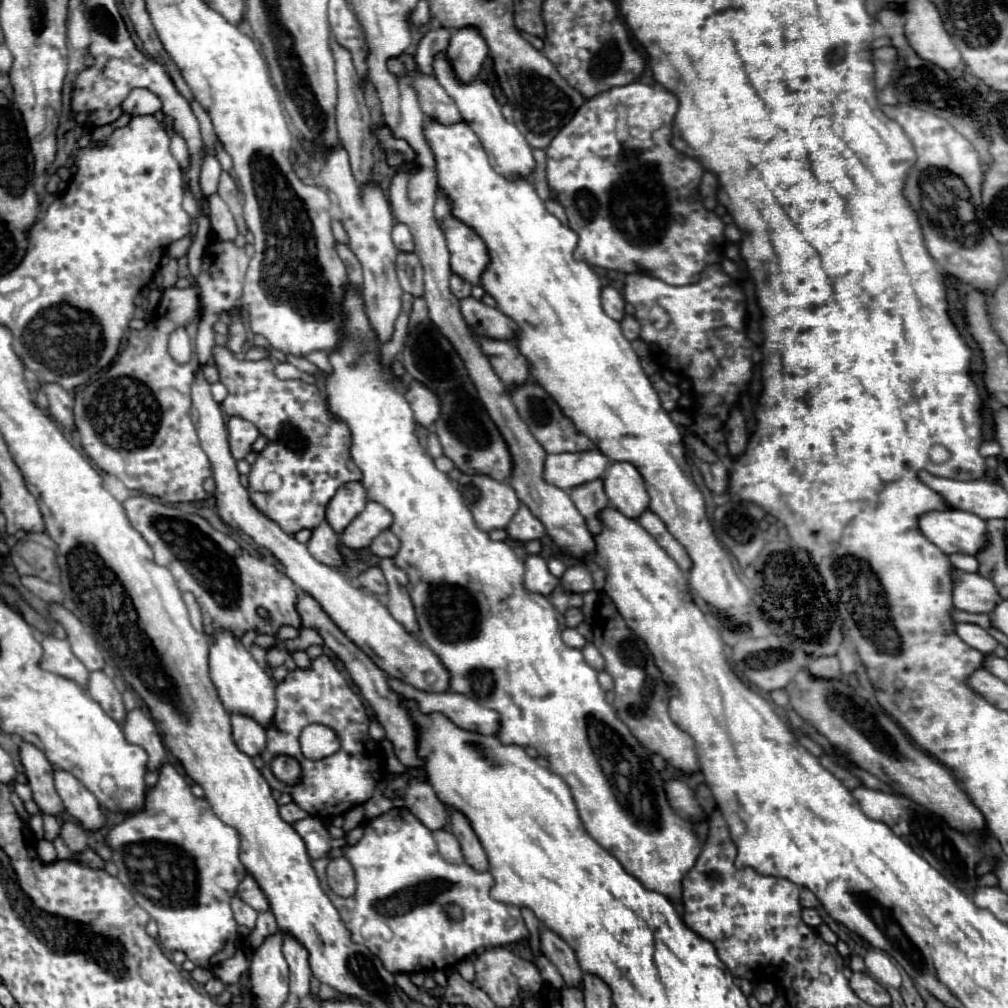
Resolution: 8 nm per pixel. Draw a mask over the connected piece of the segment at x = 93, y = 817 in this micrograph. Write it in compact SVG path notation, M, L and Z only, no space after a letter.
M56 770L54 782L66 812L76 818L84 830L96 832L106 824L106 814L102 812L100 802L86 786L82 786L80 780L76 780L70 772Z

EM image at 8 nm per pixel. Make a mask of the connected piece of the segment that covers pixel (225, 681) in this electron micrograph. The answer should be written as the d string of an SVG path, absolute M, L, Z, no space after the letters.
M214 634L216 642L210 648L210 678L216 686L218 698L230 714L242 714L254 718L262 728L272 726L274 712L276 712L276 698L274 688L276 682L268 674L266 668L260 668L252 654L240 644L234 634Z

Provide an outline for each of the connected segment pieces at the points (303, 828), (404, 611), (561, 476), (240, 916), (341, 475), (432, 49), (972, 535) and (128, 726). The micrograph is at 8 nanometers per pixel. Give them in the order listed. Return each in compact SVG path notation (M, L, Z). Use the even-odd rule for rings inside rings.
M308 816L304 820L298 820L298 822L294 822L294 830L304 840L308 856L312 860L324 858L328 854L328 850L330 850L330 834L328 834L328 830L326 830L326 826L322 824L320 818Z
M382 558L380 560L380 570L388 582L388 594L386 594L386 606L390 610L390 614L402 622L406 626L406 630L416 632L418 630L418 622L416 622L416 614L414 614L414 606L408 594L408 576L402 568L398 568L394 564L392 558Z
M588 450L582 454L564 452L548 454L544 460L544 478L552 486L570 490L594 478L600 478L606 472L608 458L600 450Z
M236 896L232 898L232 912L234 912L234 918L236 918L236 922L244 924L246 928L254 928L258 912L256 912L254 908L246 906L246 904L244 904L240 898L236 898Z
M214 346L212 354L220 370L220 382L228 388L228 396L222 402L224 412L252 422L268 438L268 446L248 474L252 504L286 534L316 528L326 518L326 504L336 490L362 478L350 458L350 428L328 410L316 386L304 380L278 380L272 360L248 362L236 358L224 346Z
M440 26L424 34L414 56L414 64L420 74L430 74L430 76L434 74L434 60L440 52L448 48L448 40L450 40L450 30Z
M962 510L924 514L920 530L946 554L962 552L976 556L986 546L986 522Z
M138 708L128 712L126 722L124 722L124 738L130 744L142 746L146 750L146 754L148 754L148 764L146 764L148 772L162 768L166 750L164 750L164 744L162 744L162 738L158 734L158 730L156 730L154 720L146 712L142 712Z

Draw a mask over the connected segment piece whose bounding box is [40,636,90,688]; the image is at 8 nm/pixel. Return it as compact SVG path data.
M46 636L42 640L42 660L40 666L48 672L54 672L62 678L68 678L76 684L80 684L82 688L88 686L88 676L90 672L86 670L86 666L82 666L82 662L72 654L68 640L58 640L54 636Z

